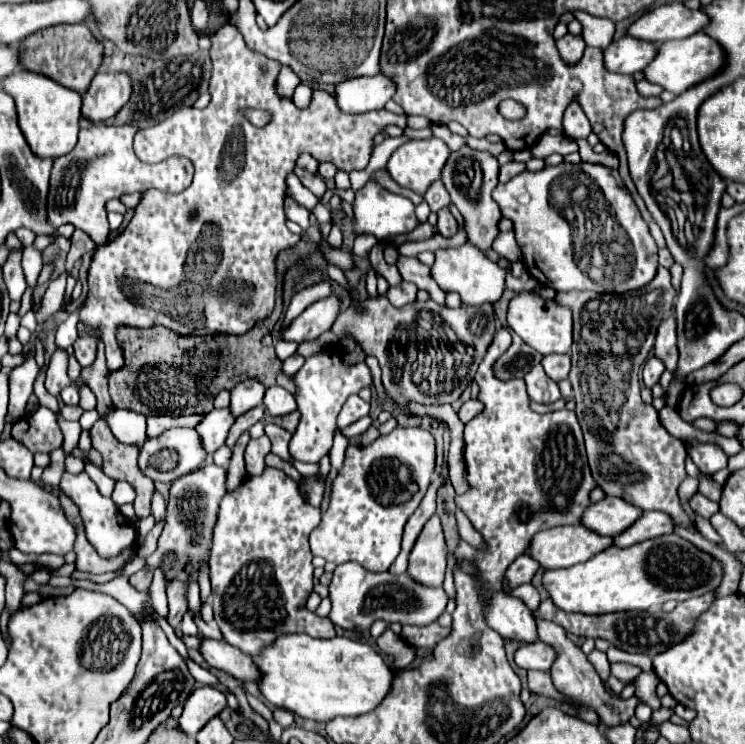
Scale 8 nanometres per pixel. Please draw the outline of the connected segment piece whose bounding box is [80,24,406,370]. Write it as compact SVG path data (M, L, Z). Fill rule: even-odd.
M226 24L222 26L216 34L212 34L212 46L210 46L210 58L212 58L212 78L210 78L210 92L212 92L212 100L210 104L204 108L204 110L196 110L196 108L190 108L190 106L182 106L178 110L174 110L172 116L168 116L168 120L162 120L160 124L152 126L152 128L146 128L146 130L138 130L138 134L134 136L134 152L136 156L140 158L142 162L148 164L155 164L162 162L170 158L170 156L186 156L188 160L192 160L196 172L194 172L194 180L190 184L188 190L180 192L180 194L164 194L164 192L158 192L158 190L146 190L142 192L142 198L138 202L138 206L134 208L134 216L130 220L130 224L114 238L114 240L108 240L104 246L96 246L96 252L94 252L94 258L92 258L92 264L90 264L90 270L88 270L88 296L80 308L80 322L86 324L86 326L92 326L100 332L102 336L102 342L106 344L106 362L108 362L108 370L118 370L122 368L124 364L124 358L122 358L122 352L120 352L120 346L116 342L116 326L118 324L126 324L126 326L136 326L136 328L150 328L154 324L160 324L160 326L166 326L174 332L180 332L180 334L210 334L210 332L222 332L222 334L246 334L248 330L252 330L256 326L256 322L260 320L266 320L270 318L272 310L274 310L274 302L276 302L276 288L278 288L278 278L276 278L276 256L278 252L286 250L286 248L292 248L298 242L298 236L292 234L288 228L286 228L286 215L284 212L284 198L286 198L286 178L288 174L294 170L294 162L296 158L302 154L302 152L308 152L312 154L312 158L316 158L318 162L332 162L336 168L344 170L344 172L352 172L352 170L364 170L368 166L368 160L374 152L374 136L384 132L386 126L390 124L396 124L400 128L406 128L406 116L398 116L398 114L392 114L392 112L386 112L386 110L374 110L374 112L364 112L364 114L342 114L338 108L336 108L336 102L334 102L334 96L332 94L326 94L324 90L314 90L314 96L312 96L312 104L310 108L306 110L296 110L292 100L282 100L274 94L274 82L276 82L276 76L278 76L278 70L280 70L280 64L268 60L268 58L262 58L262 56L256 56L254 52L248 52L246 44L244 44L244 38L240 36L240 32L232 26L232 24ZM242 108L260 108L260 110L266 110L270 112L272 120L264 126L264 128L256 128L252 126L250 122L246 122L242 118L242 114L238 112ZM196 318L204 318L204 328L194 328L194 322Z

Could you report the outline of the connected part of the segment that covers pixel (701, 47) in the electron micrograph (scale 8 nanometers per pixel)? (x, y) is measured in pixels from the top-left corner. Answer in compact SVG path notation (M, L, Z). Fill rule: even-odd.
M696 32L688 38L682 40L670 40L658 46L654 60L644 68L644 78L652 84L662 86L664 90L672 92L672 94L680 94L686 88L698 84L700 80L706 80L708 76L712 76L716 70L720 70L720 66L724 66L724 52L720 46L716 46L716 42L706 36L704 32Z

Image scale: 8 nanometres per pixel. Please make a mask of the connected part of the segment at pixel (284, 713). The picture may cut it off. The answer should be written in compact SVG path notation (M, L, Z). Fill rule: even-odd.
M272 708L272 718L282 726L282 728L288 728L294 720L294 714L288 712L288 710L280 710L280 708Z

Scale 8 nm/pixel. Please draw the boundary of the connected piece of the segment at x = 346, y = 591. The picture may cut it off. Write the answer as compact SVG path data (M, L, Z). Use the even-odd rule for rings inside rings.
M346 562L336 566L334 578L330 582L330 600L332 600L332 612L328 618L344 628L354 632L366 632L376 620L384 620L388 624L412 624L412 626L428 626L438 620L438 616L444 612L448 594L444 588L432 588L424 586L416 580L412 580L408 574L392 574L392 572L368 572L356 562Z

